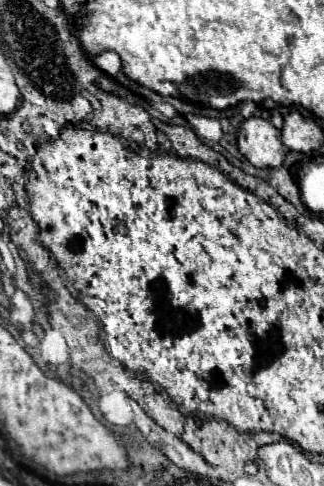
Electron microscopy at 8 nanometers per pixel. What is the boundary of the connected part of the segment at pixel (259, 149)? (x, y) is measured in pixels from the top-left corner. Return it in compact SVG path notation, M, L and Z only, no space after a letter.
M249 117L241 123L237 147L251 165L261 169L281 167L287 153L281 143L281 131L261 117Z

